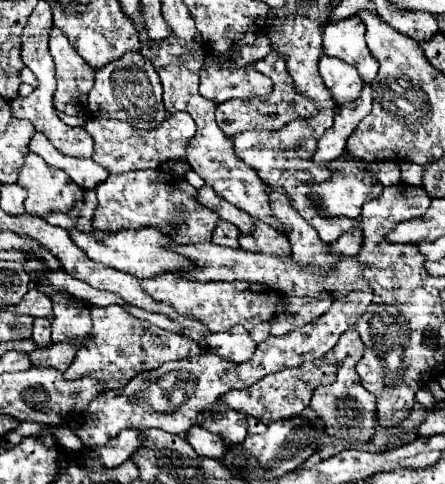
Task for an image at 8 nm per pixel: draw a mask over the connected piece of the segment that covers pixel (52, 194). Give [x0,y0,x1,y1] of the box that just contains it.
[17,152,85,216]

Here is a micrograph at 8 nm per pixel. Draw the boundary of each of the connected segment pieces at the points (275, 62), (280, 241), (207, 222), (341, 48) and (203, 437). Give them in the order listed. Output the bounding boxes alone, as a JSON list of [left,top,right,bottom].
[[217,52,289,138],[239,222,291,260],[93,170,221,244],[323,14,379,84],[185,426,225,460]]

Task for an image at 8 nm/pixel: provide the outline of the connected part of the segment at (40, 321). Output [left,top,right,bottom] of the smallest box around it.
[33,318,51,348]

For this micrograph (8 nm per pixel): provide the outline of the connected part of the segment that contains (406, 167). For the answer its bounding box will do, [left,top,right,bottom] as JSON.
[401,162,423,186]

